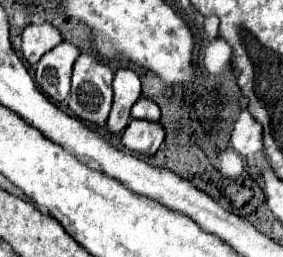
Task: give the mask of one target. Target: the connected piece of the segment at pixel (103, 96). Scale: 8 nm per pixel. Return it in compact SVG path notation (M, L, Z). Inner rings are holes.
M82 53L74 63L72 91L68 107L74 117L104 125L112 107L114 71L90 53Z

